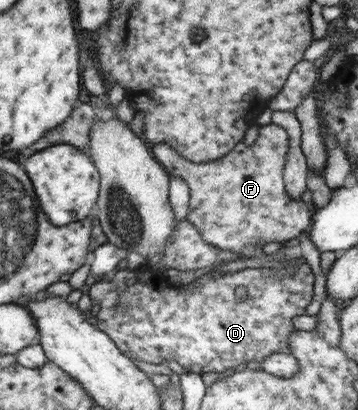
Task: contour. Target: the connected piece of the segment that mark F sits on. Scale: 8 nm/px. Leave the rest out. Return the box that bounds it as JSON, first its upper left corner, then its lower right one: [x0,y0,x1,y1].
[151,123,311,258]

